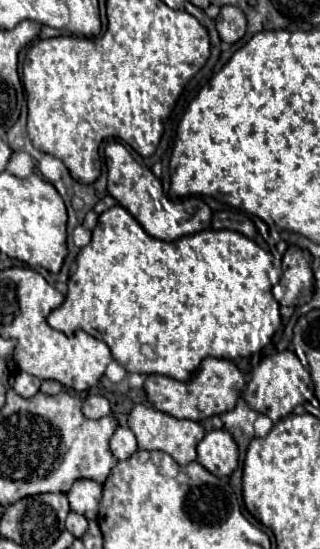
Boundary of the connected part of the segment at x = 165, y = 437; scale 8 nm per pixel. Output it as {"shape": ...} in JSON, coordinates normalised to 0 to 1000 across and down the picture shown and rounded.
{"shape":[[[428,736],[416,743],[416,750],[403,754],[403,780],[416,783],[416,791],[428,794],[434,816],[447,820],[503,820],[522,823],[528,831],[541,831],[541,838],[553,845],[591,845],[616,834],[616,809],[622,801],[641,794],[641,783],[628,772],[603,769],[603,765],[559,765],[541,761],[528,754],[509,754],[497,747],[484,747],[478,740],[453,740],[453,736]]]}

